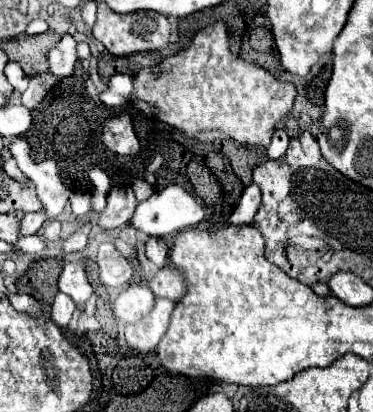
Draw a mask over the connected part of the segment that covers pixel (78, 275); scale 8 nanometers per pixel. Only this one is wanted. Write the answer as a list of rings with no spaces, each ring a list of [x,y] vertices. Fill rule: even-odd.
[[[76,263],[64,265],[64,269],[60,273],[60,279],[58,279],[58,289],[62,293],[70,295],[76,305],[84,305],[90,299],[90,295],[94,293],[92,285],[88,283],[84,267],[80,267]]]

